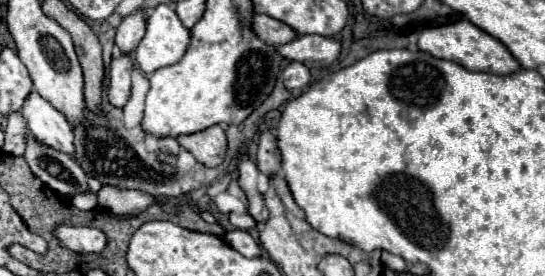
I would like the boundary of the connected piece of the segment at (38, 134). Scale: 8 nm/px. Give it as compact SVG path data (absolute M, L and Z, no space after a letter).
M36 91L30 93L30 99L26 99L26 107L22 113L28 121L30 133L34 135L34 139L40 145L52 147L70 157L76 157L74 133L72 133L70 123L66 121L66 117L60 111L56 111Z

